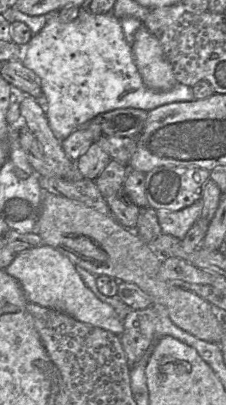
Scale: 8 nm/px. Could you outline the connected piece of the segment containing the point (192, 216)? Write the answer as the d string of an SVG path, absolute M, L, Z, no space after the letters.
M199 199L192 205L179 211L156 210L162 233L182 240L201 216L202 209L203 201Z

